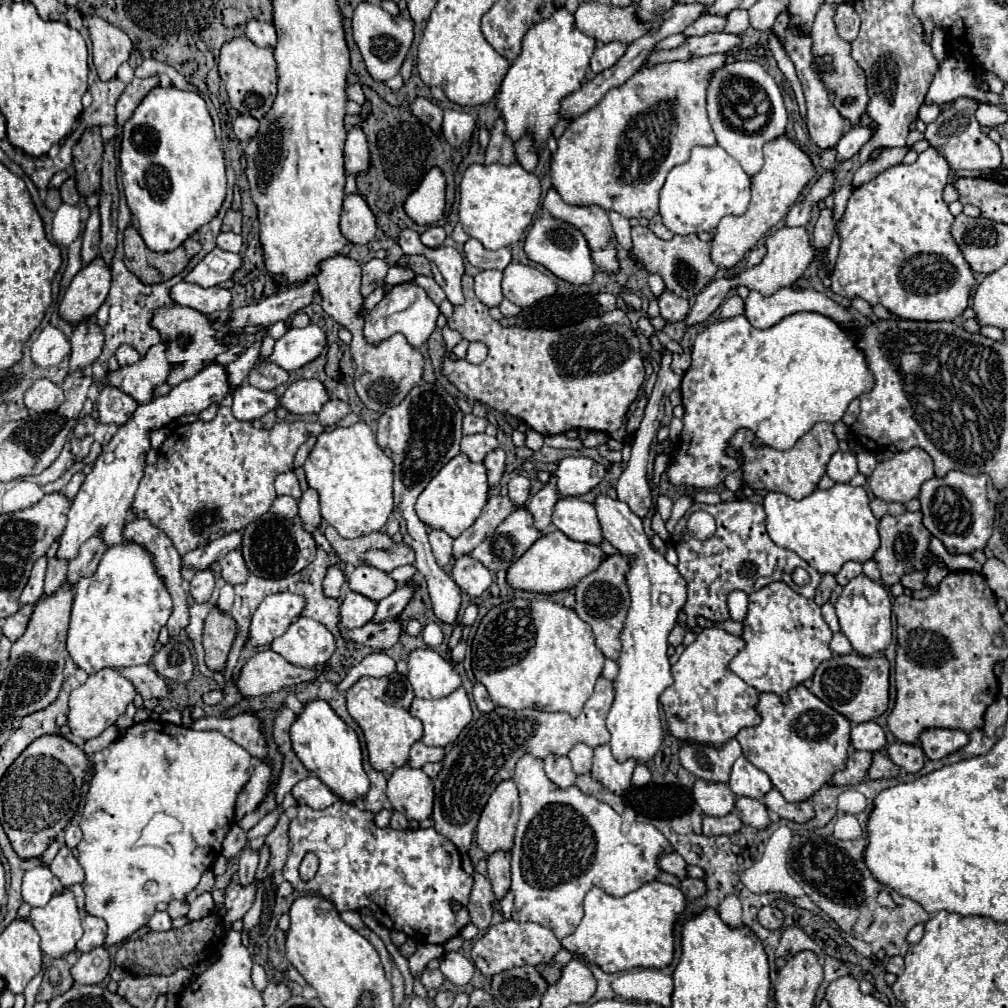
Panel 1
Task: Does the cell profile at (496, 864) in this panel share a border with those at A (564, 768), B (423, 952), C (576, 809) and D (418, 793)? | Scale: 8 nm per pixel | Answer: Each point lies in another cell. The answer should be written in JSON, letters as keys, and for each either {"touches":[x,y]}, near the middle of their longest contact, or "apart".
{"A":"apart","B":"apart","C":{"touches":[510,870]},"D":"apart"}

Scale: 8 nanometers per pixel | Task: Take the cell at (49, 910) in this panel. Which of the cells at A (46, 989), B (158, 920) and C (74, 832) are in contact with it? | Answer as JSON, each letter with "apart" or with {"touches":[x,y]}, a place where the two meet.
{"A":{"touches":[61,957]},"B":"apart","C":"apart"}

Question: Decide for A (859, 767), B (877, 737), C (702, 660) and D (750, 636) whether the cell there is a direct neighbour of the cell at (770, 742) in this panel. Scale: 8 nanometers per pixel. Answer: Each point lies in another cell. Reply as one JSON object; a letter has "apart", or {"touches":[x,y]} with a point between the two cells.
{"A":{"touches":[841,768]},"B":{"touches":[849,735]},"C":{"touches":[757,713]},"D":{"touches":[772,692]}}

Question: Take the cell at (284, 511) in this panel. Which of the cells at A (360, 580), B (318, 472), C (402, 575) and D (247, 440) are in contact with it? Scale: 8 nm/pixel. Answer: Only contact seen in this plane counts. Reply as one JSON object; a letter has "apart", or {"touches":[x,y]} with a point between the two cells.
{"A":"apart","B":"apart","C":"apart","D":{"touches":[260,515]}}

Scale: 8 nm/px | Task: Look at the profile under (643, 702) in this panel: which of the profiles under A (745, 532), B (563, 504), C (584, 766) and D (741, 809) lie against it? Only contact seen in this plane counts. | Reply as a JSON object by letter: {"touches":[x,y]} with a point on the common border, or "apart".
{"A":{"touches":[686,585]},"B":{"touches":[598,521]},"C":"apart","D":"apart"}

